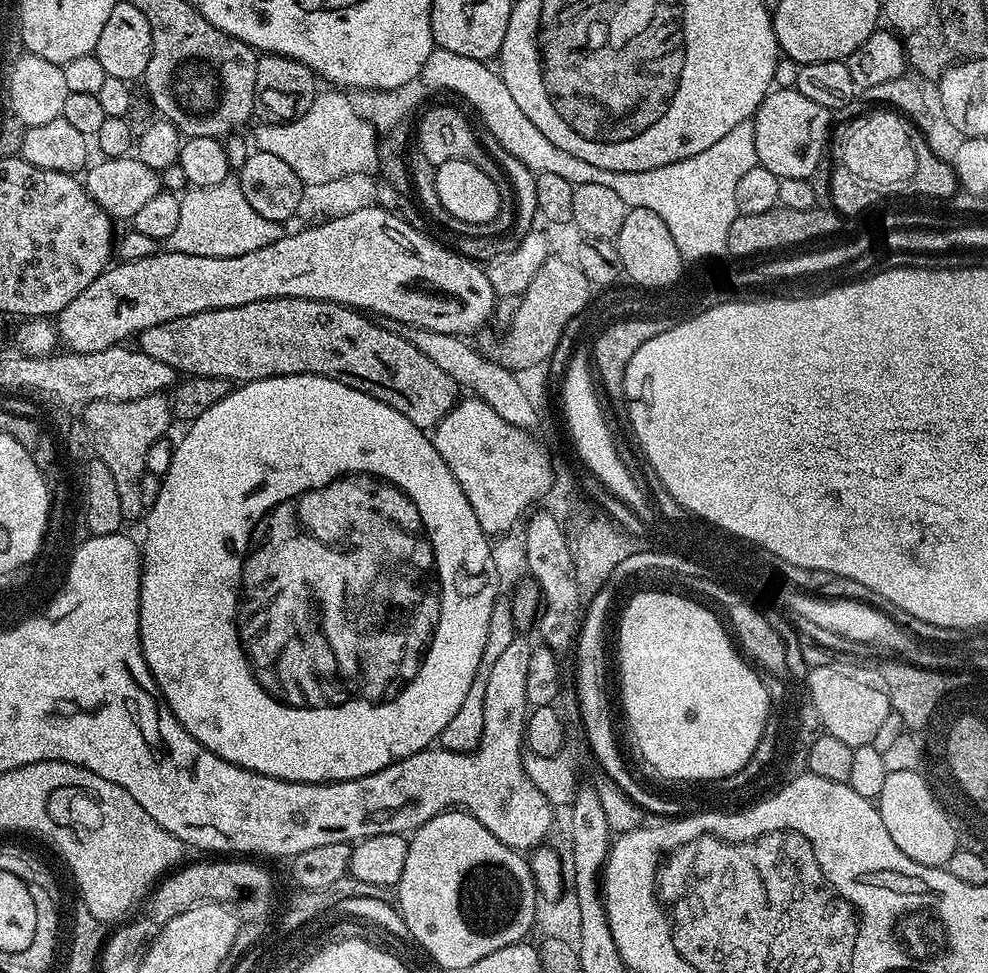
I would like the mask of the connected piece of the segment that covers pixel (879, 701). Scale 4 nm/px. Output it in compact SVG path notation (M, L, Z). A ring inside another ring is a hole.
M831 663L809 668L806 686L808 686L806 696L812 699L814 706L817 707L823 731L846 742L846 746L852 749L863 744L871 744L875 734L881 729L882 722L892 712L888 694L865 687L851 671L839 672Z

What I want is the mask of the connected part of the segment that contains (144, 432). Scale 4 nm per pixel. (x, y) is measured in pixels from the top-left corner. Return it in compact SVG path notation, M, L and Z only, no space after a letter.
M155 392L146 398L130 402L121 400L95 400L83 405L82 423L92 439L95 459L101 460L114 477L114 487L118 489L118 502L122 502L125 521L131 522L145 515L144 480L146 481L146 450L154 442L165 439L167 430L174 424L172 405L167 395Z

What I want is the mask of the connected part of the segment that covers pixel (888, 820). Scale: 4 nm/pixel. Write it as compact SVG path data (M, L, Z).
M889 772L878 798L878 807L886 834L894 838L894 846L898 846L906 858L914 858L914 862L931 868L947 865L950 854L958 847L954 826L950 826L948 817L942 814L931 786L920 772Z

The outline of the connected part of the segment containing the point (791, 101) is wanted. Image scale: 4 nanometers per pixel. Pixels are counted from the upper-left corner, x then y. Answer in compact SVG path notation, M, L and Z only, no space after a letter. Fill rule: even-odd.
M795 87L778 88L769 91L751 119L756 159L759 167L780 178L808 178L819 160L826 156L824 147L828 144L830 112L818 106L818 102L810 102L810 98L796 91Z

